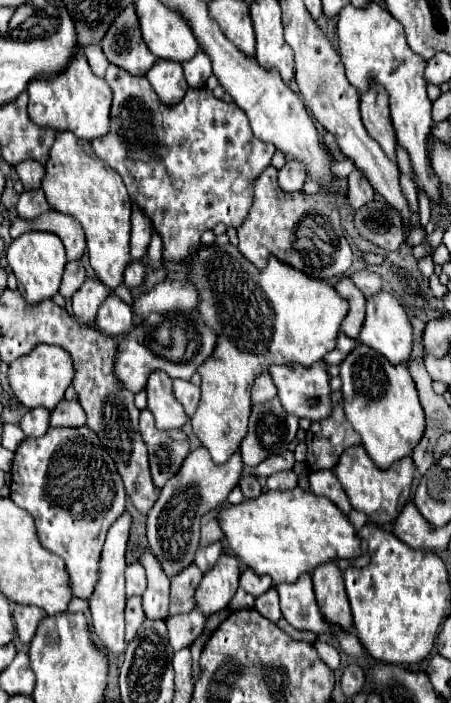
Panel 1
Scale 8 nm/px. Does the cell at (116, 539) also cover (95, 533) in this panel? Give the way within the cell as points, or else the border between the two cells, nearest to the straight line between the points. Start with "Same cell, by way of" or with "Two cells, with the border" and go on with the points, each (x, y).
Two cells, with the border (88, 599), (93, 595), (95, 586), (97, 586), (101, 567), (101, 554), (104, 550), (109, 528), (126, 511)

